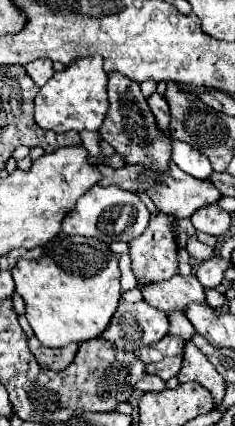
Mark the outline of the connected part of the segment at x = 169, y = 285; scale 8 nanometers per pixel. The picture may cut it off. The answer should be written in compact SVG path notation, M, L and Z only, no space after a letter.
M180 273L172 279L160 281L160 283L148 283L140 287L142 297L148 305L172 313L174 309L184 311L186 305L194 303L206 303L204 301L204 287L194 275L182 277Z

